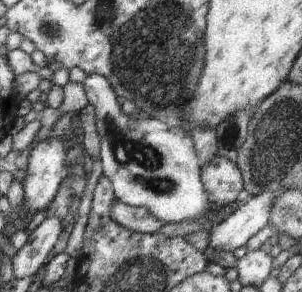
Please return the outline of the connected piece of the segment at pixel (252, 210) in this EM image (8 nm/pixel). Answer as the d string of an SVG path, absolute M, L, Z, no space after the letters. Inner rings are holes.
M270 191L251 196L238 210L214 225L209 230L209 252L211 249L234 252L236 248L245 246L254 234L268 225L269 212L276 195L277 192Z

